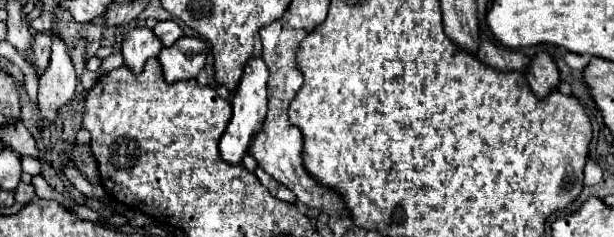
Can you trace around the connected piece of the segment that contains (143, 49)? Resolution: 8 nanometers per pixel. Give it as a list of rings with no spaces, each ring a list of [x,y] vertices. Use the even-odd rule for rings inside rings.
[[[136,27],[130,29],[124,35],[122,41],[122,57],[124,57],[124,65],[138,75],[144,69],[144,63],[150,57],[158,57],[158,53],[162,51],[162,41],[154,35],[152,29],[148,27]]]

